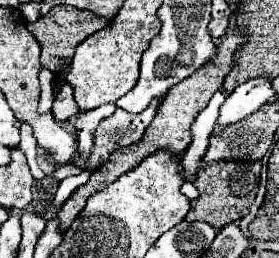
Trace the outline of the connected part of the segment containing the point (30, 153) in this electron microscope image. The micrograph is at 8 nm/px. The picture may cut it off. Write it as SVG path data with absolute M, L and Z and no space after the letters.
M22 123L22 141L18 145L24 153L26 153L26 159L28 159L28 165L30 165L30 171L36 179L44 179L44 171L40 171L38 167L38 161L36 161L36 139L32 135L32 127L28 123Z

